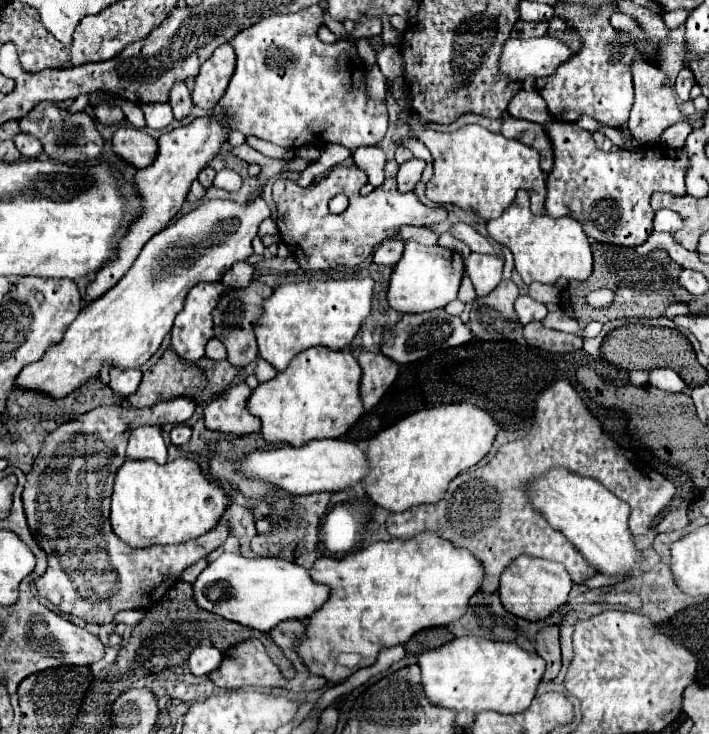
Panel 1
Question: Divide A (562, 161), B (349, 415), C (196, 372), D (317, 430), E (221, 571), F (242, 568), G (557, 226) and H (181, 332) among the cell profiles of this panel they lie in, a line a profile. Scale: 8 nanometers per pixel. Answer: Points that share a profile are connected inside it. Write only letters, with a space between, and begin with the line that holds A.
A
B D
C
E F
G
H

